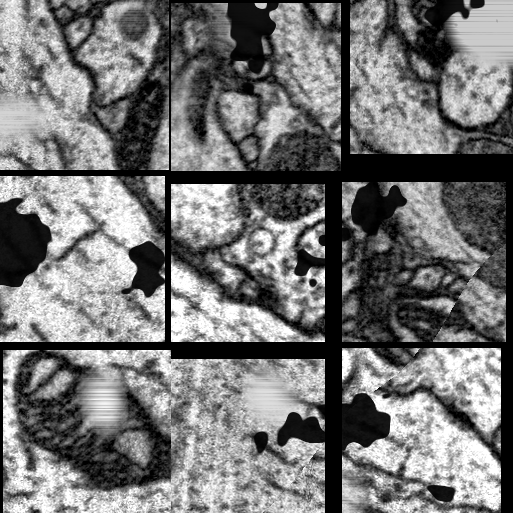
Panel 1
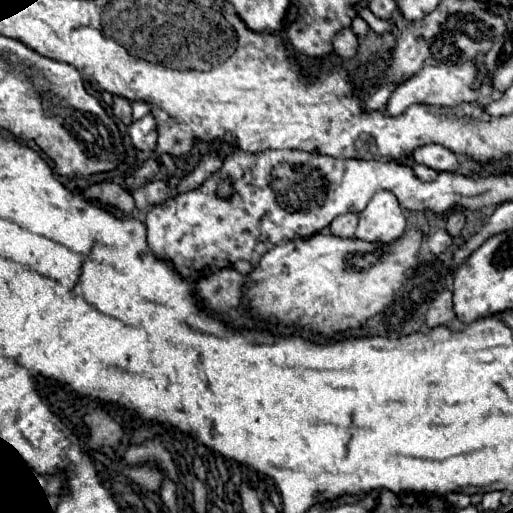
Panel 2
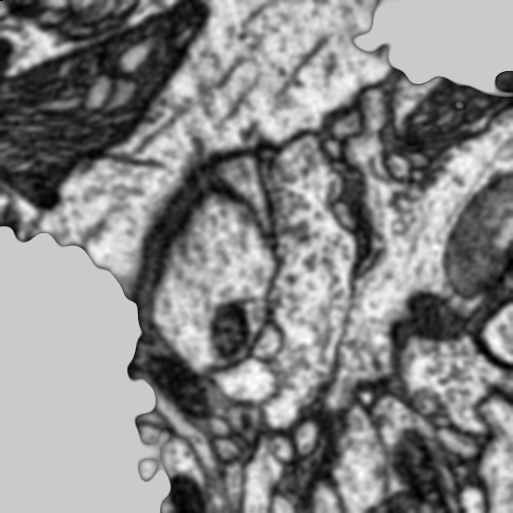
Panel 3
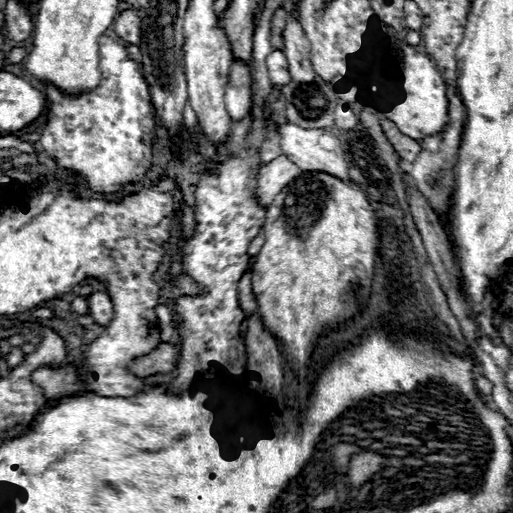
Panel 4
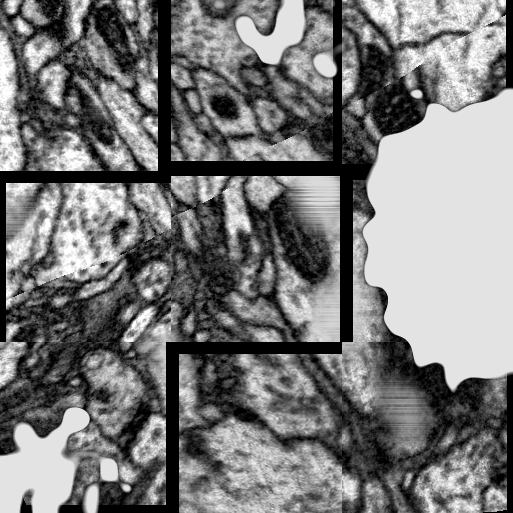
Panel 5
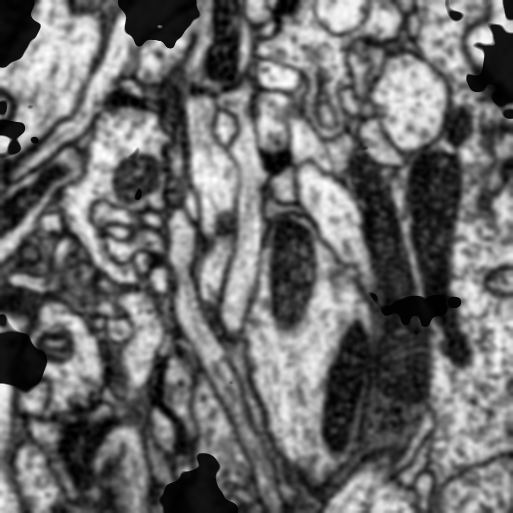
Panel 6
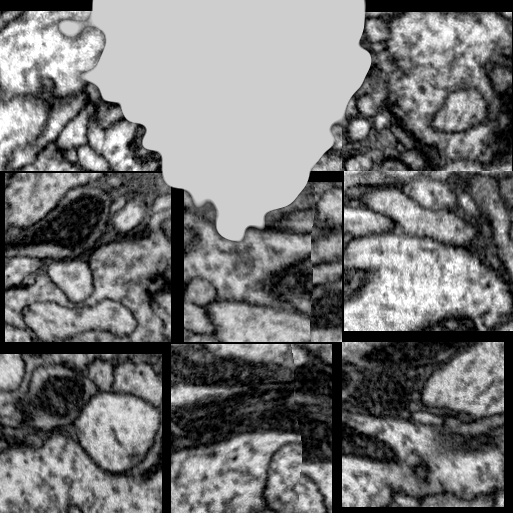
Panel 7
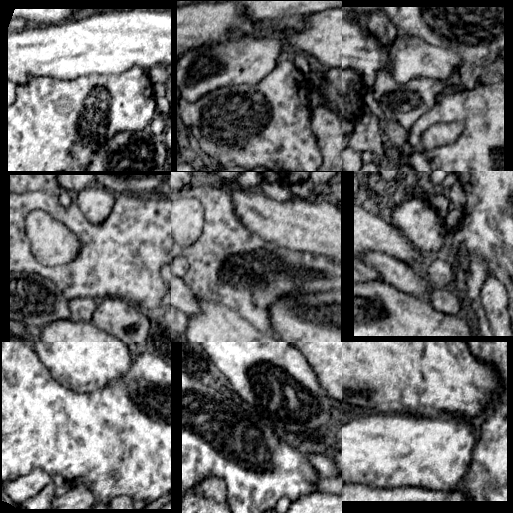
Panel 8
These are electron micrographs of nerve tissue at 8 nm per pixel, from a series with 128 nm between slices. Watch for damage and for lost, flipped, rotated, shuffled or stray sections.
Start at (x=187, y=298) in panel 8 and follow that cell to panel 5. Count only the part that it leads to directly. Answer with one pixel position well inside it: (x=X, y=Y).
(x=226, y=108)

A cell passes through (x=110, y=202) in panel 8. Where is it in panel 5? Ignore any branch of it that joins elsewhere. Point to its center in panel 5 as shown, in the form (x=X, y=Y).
(x=182, y=78)

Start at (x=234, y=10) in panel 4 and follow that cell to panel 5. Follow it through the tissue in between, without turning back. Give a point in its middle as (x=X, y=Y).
(x=151, y=96)

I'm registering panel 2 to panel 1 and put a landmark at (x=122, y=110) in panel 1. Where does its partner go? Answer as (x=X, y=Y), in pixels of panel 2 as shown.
(x=448, y=301)

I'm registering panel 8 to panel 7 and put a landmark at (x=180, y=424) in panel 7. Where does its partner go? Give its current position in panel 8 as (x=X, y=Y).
(x=130, y=386)

